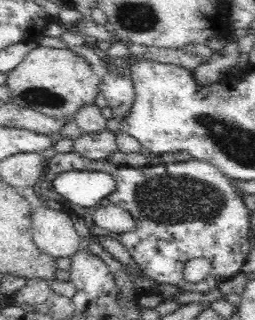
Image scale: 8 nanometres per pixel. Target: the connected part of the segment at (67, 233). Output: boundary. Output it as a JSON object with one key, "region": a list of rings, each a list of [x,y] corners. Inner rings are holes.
{"region":[[[45,203],[32,210],[32,236],[39,249],[57,257],[71,257],[79,251],[82,237],[73,228],[71,213],[51,209]]]}

